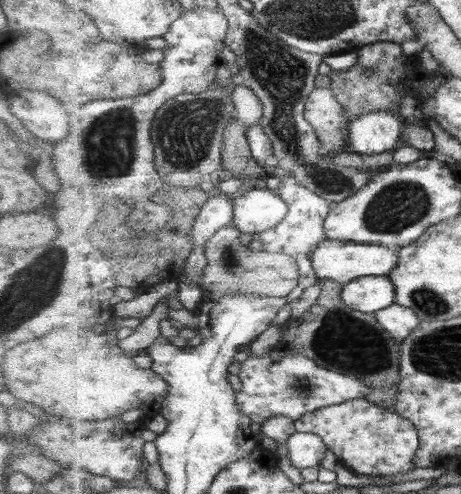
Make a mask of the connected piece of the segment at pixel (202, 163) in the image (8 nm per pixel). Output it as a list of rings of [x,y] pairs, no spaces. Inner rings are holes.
[[[225,64],[218,65],[215,83],[199,94],[178,94],[167,100],[153,121],[152,139],[156,148],[156,168],[173,186],[199,187],[203,180],[215,178],[225,170],[223,139],[236,113],[233,91],[237,81]]]

